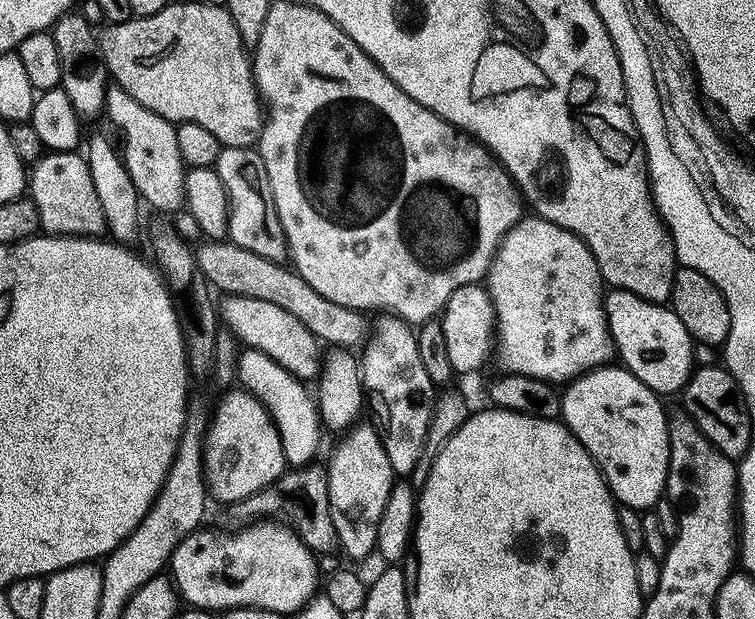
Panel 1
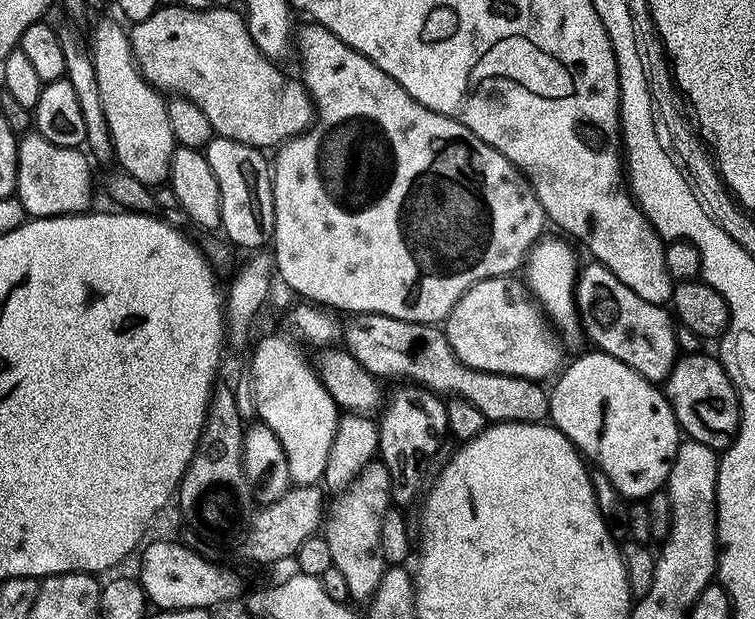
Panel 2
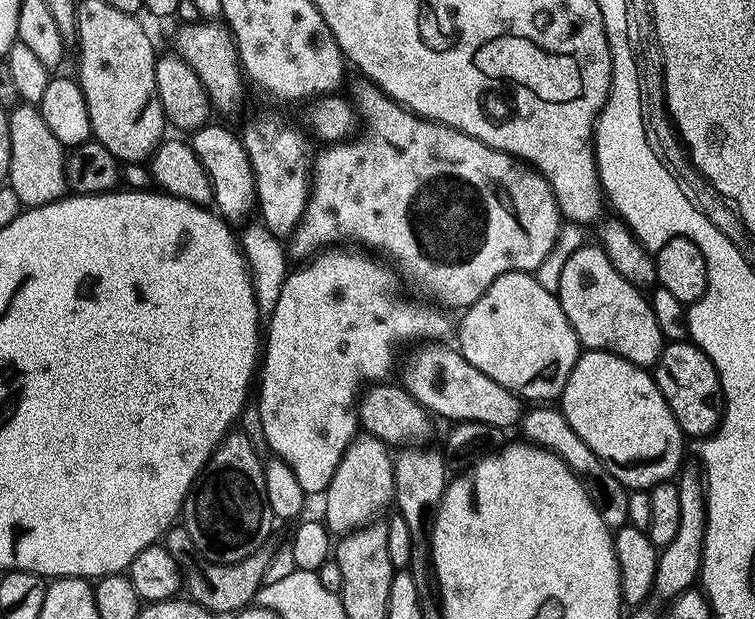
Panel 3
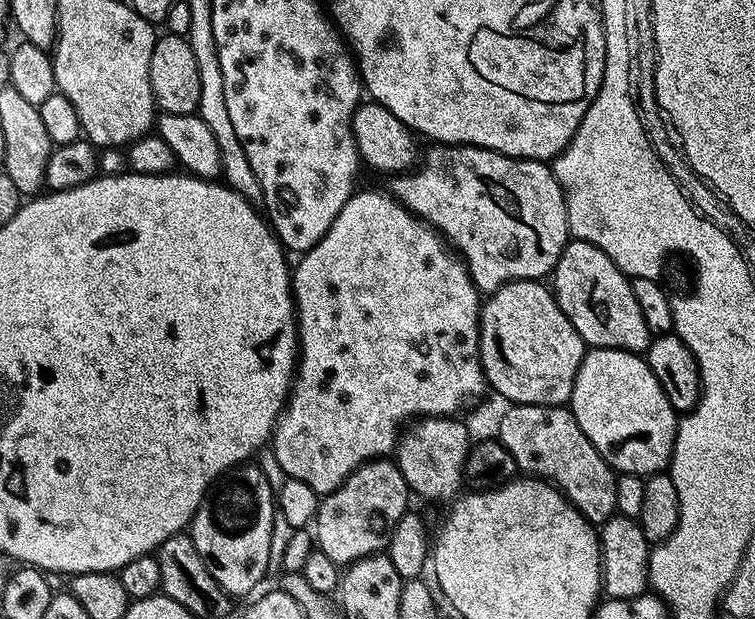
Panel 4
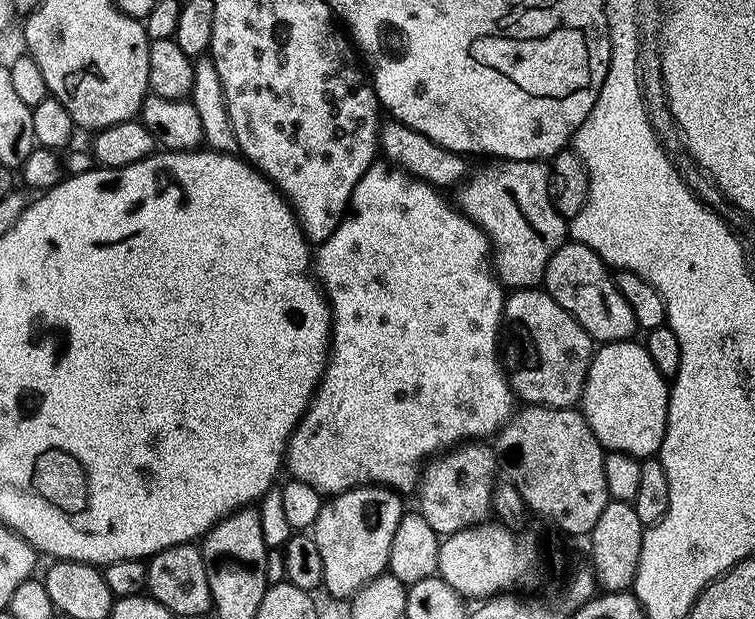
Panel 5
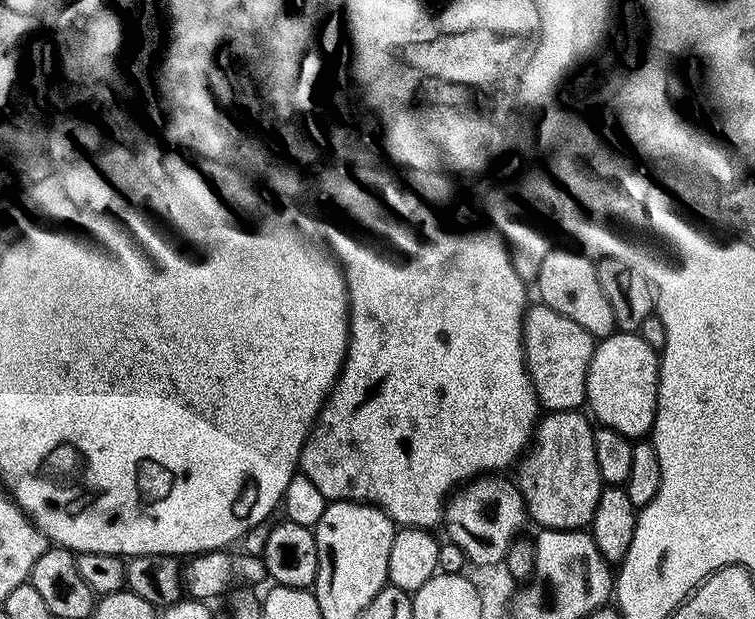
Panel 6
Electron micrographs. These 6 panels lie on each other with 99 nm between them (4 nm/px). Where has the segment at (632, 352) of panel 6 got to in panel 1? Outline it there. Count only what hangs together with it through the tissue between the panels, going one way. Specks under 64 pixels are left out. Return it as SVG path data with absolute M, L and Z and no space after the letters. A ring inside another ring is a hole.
M623 366L591 368L583 376L577 376L563 389L560 397L560 416L568 428L582 442L590 458L600 469L613 497L623 507L637 510L651 509L665 495L670 462L668 441L669 413L664 412L661 397L651 392L645 384L638 382L634 374Z

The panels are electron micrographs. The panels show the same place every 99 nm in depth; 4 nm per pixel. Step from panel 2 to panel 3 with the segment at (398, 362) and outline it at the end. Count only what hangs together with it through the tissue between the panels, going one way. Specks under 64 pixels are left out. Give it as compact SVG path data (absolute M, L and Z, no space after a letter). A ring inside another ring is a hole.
M420 342L411 349L408 357L403 357L404 380L402 387L419 402L433 417L448 420L447 422L486 422L505 430L515 429L521 416L526 411L525 401L521 400L506 386L498 386L482 370L470 366L466 358L451 343Z

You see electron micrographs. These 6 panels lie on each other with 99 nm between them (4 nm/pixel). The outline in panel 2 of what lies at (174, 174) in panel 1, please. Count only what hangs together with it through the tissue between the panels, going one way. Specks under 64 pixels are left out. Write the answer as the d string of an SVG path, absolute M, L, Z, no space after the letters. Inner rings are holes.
M119 19L116 20L102 21L93 30L93 44L90 44L102 110L105 111L106 125L113 140L114 160L138 182L147 186L160 186L168 179L170 158L178 146L170 130L168 106L165 97L140 72L132 52L129 29Z

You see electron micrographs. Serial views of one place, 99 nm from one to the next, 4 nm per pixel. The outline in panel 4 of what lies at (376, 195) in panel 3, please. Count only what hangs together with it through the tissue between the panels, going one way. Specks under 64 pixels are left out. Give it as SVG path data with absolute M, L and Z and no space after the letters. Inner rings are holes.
M433 143L431 147L425 156L423 153L419 167L393 179L396 181L390 187L391 195L413 216L435 228L459 253L476 284L477 292L494 293L512 280L543 281L555 269L570 239L568 202L551 167L543 160L507 156L489 148L476 148L472 144Z

